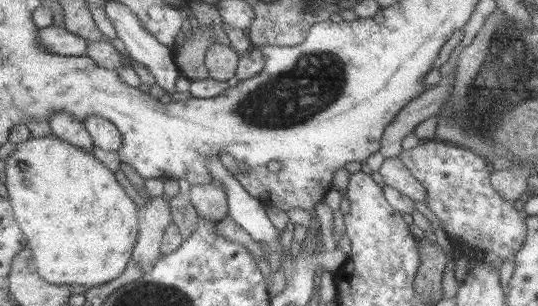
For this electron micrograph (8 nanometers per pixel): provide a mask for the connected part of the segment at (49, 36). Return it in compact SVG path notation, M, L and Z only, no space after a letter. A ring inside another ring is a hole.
M63 26L38 28L38 42L46 52L62 56L86 56L89 41L66 30Z

